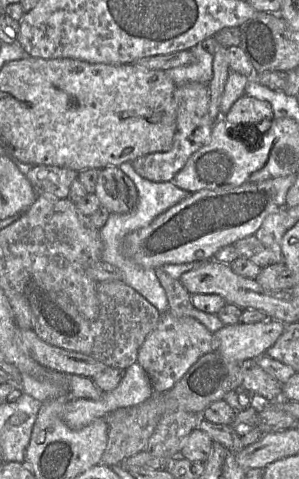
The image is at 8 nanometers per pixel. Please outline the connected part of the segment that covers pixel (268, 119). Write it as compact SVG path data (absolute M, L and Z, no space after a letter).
M243 95L234 102L230 110L223 117L228 123L230 133L236 137L237 131L245 127L252 126L249 129L244 129L242 133L250 134L251 141L255 140L254 131L266 129L273 121L272 105L266 100Z

